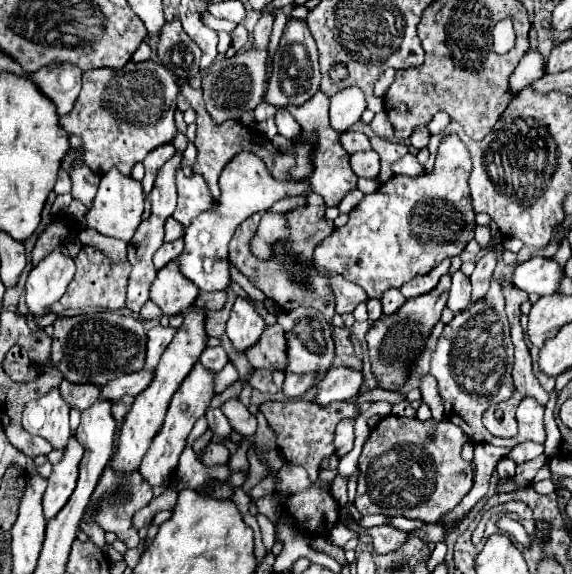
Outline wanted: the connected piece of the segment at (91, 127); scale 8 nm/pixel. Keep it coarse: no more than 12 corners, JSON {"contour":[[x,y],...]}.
{"contour":[[154,60],[82,74],[60,124],[92,172],[174,138],[176,78]]}

